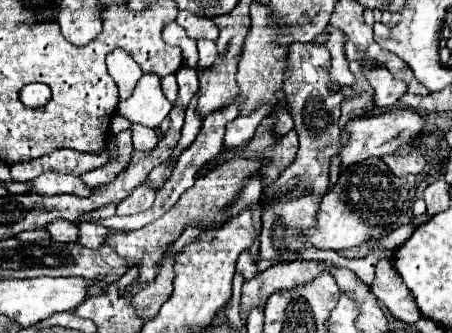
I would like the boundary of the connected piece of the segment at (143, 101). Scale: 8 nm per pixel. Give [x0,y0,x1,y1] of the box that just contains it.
[116,74,172,128]

